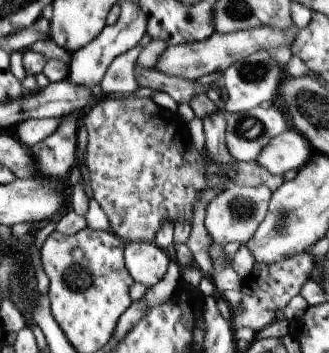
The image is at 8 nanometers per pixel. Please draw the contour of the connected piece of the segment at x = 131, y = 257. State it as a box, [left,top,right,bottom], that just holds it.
[123,242,170,288]

